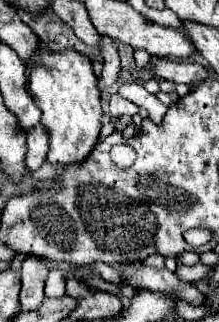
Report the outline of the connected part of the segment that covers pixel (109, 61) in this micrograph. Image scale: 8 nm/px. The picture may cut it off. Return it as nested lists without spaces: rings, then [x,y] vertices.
[[[99,34],[99,52],[103,56],[103,72],[99,78],[99,90],[115,84],[119,78],[119,50],[115,48],[113,40],[105,34]]]

